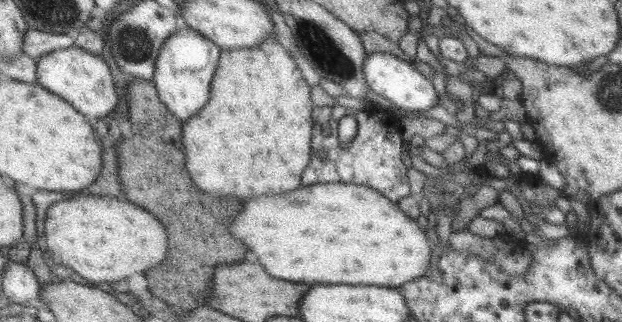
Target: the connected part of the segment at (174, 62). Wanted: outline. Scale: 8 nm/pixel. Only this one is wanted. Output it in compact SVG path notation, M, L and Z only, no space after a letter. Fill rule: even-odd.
M181 25L161 48L153 82L160 98L181 121L189 121L210 100L212 81L223 48L196 29Z

